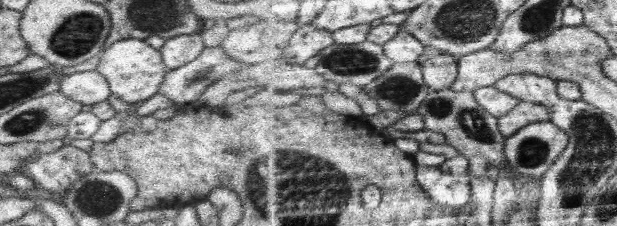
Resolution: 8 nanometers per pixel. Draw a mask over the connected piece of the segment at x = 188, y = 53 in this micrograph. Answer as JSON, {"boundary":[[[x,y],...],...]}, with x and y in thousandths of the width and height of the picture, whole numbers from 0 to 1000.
{"boundary":[[[323,150],[290,155],[267,177],[258,217],[266,283],[274,310],[310,279],[332,217],[327,164]]]}

